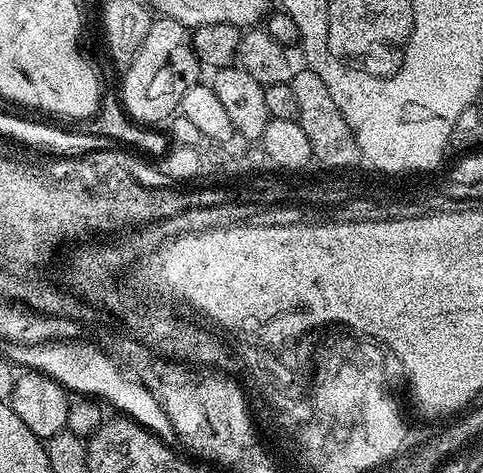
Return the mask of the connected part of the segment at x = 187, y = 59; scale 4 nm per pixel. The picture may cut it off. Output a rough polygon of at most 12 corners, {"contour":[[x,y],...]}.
{"contour":[[168,16],[123,76],[124,111],[157,126],[200,83],[191,32]]}

